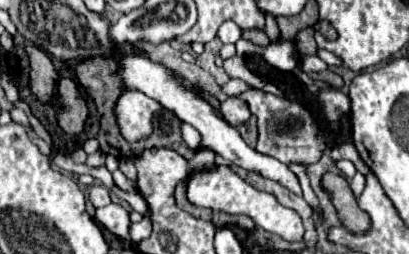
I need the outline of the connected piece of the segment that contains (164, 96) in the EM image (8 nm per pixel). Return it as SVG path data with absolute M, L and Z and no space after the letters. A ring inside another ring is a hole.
M125 56L125 58L119 58L119 60L121 60L121 64L123 64L123 80L125 80L125 84L127 84L131 90L139 90L139 92L147 94L149 98L157 100L163 108L167 108L169 112L173 112L177 118L181 118L183 122L187 122L187 124L191 124L193 128L197 128L197 130L201 132L201 136L203 136L203 146L215 150L217 154L221 154L221 156L223 156L225 160L229 160L231 164L241 166L241 168L245 168L245 170L249 170L249 172L257 172L257 174L261 174L263 178L275 180L275 182L279 182L281 186L285 186L287 190L291 190L291 192L295 192L297 196L301 196L301 186L299 186L299 180L297 180L295 172L291 172L287 164L283 164L283 162L279 162L279 160L275 160L275 158L271 158L271 156L267 156L267 154L259 154L257 150L249 148L249 146L245 144L245 140L241 138L241 134L237 134L237 130L235 130L233 126L229 126L225 120L221 120L205 100L197 98L197 94L193 94L193 92L179 80L177 72L169 70L169 68L163 66L163 64L153 64L151 60L139 58L139 56Z

